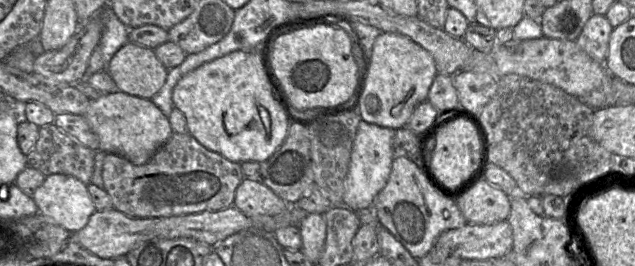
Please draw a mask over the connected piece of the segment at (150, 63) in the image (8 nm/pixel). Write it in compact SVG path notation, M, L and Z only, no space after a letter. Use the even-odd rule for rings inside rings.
M131 42L113 55L105 69L118 91L145 99L162 88L169 71L152 49Z

